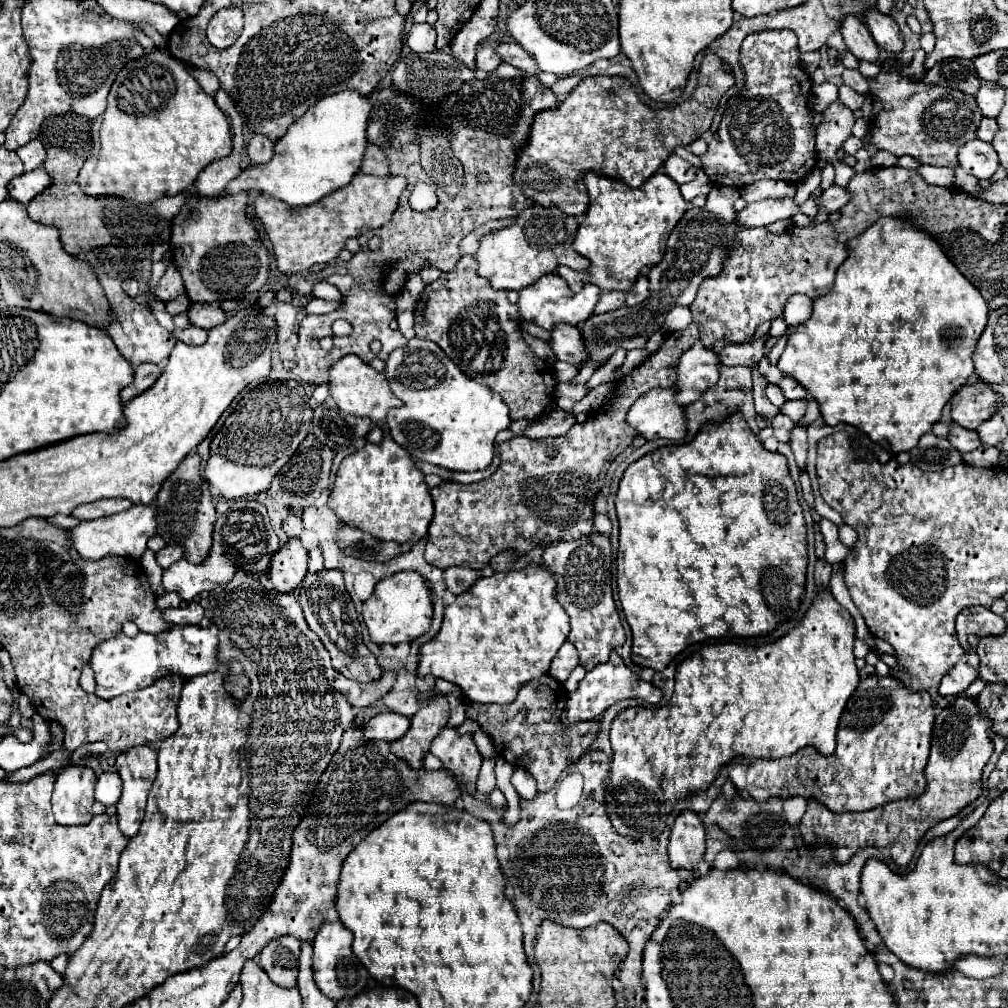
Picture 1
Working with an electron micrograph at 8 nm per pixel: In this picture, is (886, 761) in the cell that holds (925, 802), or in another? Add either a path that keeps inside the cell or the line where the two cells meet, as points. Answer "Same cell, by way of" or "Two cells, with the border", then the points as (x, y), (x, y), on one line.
Two cells, with the border (858, 811), (875, 809), (877, 806), (882, 806), (898, 799), (918, 796), (925, 791), (924, 769), (928, 764), (928, 757), (930, 756), (933, 731)

